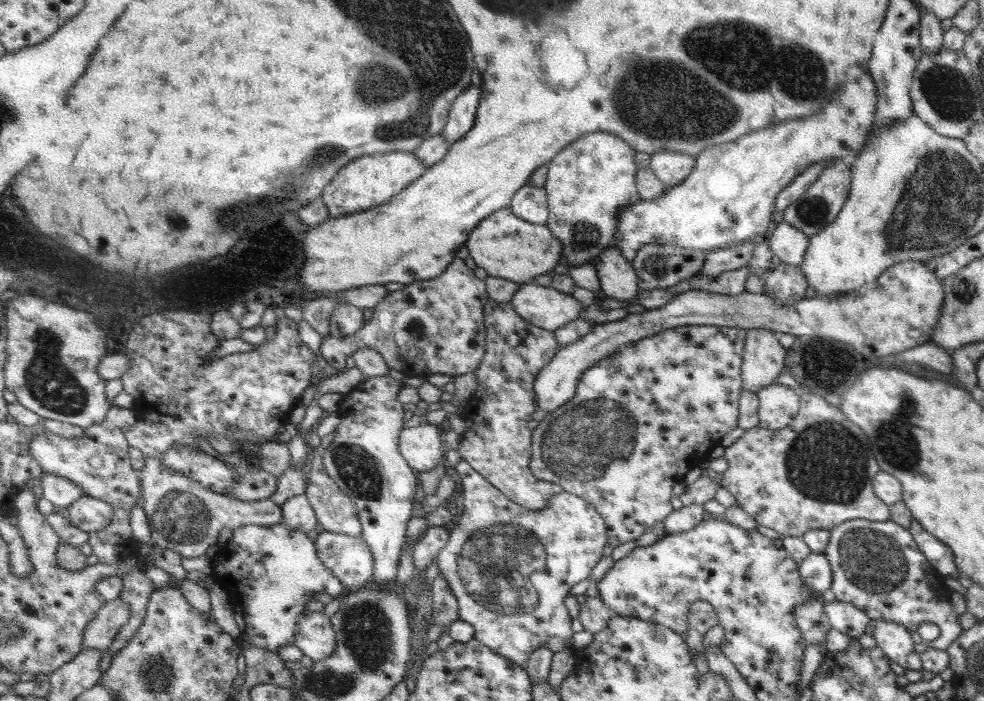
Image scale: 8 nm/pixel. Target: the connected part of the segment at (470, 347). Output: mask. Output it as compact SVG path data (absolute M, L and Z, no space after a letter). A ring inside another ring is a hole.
M457 257L438 277L415 281L403 289L391 291L357 333L337 338L330 334L323 342L321 353L331 367L341 369L345 367L345 355L352 356L361 348L373 348L393 370L417 374L417 378L425 381L433 374L456 378L476 372L487 352L485 305L489 299L485 280L477 278L464 260ZM411 308L427 310L431 318L437 320L437 340L421 340L419 334L413 332L411 322L401 322L401 312L411 312Z

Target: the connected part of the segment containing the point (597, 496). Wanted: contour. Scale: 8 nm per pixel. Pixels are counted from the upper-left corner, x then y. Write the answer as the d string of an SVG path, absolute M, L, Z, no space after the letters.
M678 326L662 330L658 335L647 336L627 348L619 348L613 354L609 354L607 358L601 358L595 362L595 366L583 372L575 398L557 410L547 413L533 430L531 470L534 471L537 478L557 483L563 486L563 490L579 495L595 506L595 509L606 520L606 526L609 528L608 544L611 547L622 546L626 542L636 542L642 534L648 532L659 522L663 523L674 512L669 501L675 496L672 492L673 486L675 486L675 482L682 482L685 474L695 468L695 452L701 456L699 460L705 460L705 452L709 452L709 448L717 446L719 438L737 426L738 398L742 394L743 384L742 353L745 352L745 338L746 331L737 327Z

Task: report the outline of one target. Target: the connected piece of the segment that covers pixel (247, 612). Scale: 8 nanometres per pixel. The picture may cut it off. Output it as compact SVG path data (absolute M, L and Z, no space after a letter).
M247 524L234 530L232 539L223 546L214 558L215 570L213 579L229 590L231 602L235 606L235 618L241 634L240 643L249 642L249 645L276 653L283 646L294 644L299 632L299 621L305 616L307 604L313 596L325 593L333 598L347 596L346 587L330 572L319 559L317 546L307 534L301 530L290 530L286 527L259 526Z

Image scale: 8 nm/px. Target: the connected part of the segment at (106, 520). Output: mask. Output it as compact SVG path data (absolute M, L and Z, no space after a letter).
M83 495L68 509L70 522L89 534L106 528L113 519L114 511L105 500Z

